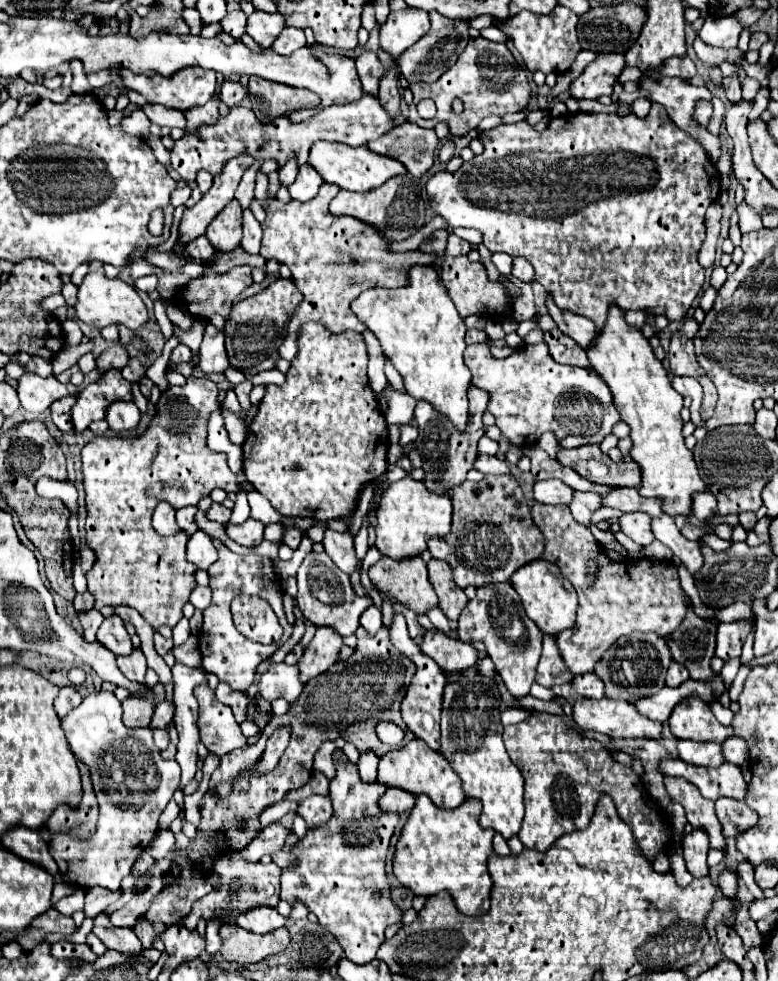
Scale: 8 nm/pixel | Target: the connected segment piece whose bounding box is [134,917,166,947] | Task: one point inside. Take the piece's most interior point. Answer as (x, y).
(145, 929)

